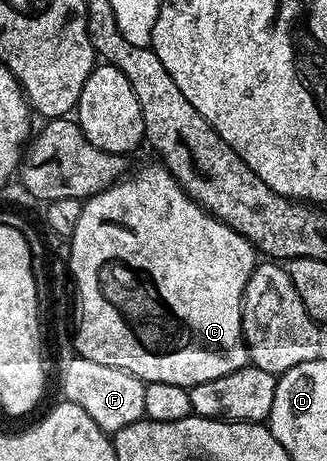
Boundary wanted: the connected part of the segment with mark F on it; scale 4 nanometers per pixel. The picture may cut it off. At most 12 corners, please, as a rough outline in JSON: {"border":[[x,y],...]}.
{"border":[[75,355],[59,371],[62,398],[102,431],[145,416],[147,384]]}

